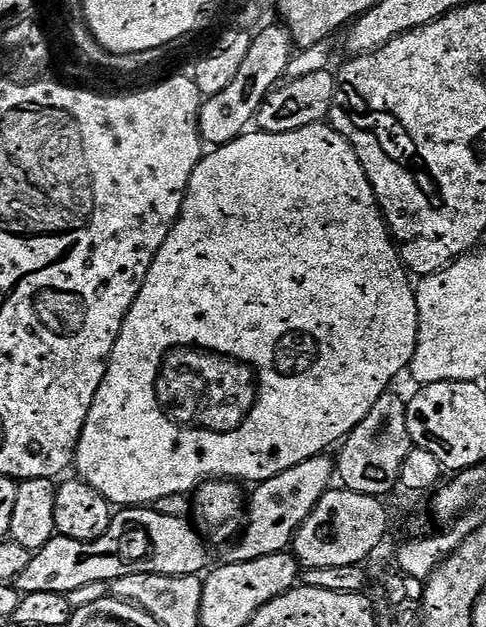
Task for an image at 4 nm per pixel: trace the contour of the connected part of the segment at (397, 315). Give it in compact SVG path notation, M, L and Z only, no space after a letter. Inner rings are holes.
M327 123L301 127L297 131L285 131L284 133L248 131L237 140L229 142L228 145L212 148L193 171L191 182L187 188L187 198L183 200L183 210L179 212L179 220L169 231L165 243L161 243L161 251L157 251L147 272L145 283L121 327L119 338L111 352L111 359L107 362L107 374L93 399L93 407L85 419L85 427L81 431L79 443L75 447L74 472L79 472L76 474L88 485L92 485L106 501L111 502L112 506L151 507L154 506L155 501L169 495L194 494L204 481L209 481L212 478L238 479L240 482L251 481L250 483L268 481L273 479L273 475L281 475L281 471L289 471L289 467L297 467L297 463L305 463L305 459L313 459L326 454L330 445L336 444L335 446L338 446L346 439L361 423L361 419L365 419L365 415L369 415L373 403L377 403L377 399L381 399L381 395L388 392L390 385L387 384L402 369L404 372L410 366L411 356L415 353L417 335L419 334L419 312L415 298L416 286L413 281L411 285L410 279L412 280L412 278L409 276L409 270L403 260L399 258L398 248L392 238L391 230L387 227L384 210L379 210L379 201L375 197L378 197L377 190L372 187L371 181L359 161L356 146L342 136L338 129Z

